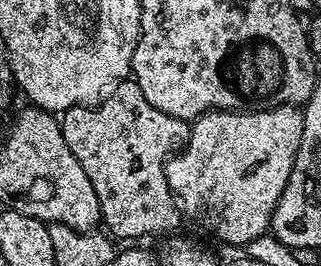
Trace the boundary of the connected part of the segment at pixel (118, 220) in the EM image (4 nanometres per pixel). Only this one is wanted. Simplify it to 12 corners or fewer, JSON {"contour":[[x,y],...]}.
{"contour":[[135,81],[60,128],[117,240],[180,231],[185,120]]}

